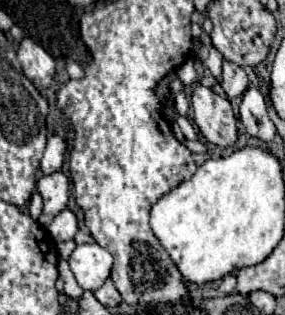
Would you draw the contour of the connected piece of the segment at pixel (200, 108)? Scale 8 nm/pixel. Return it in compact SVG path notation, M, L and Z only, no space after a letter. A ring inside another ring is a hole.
M196 86L192 92L192 112L198 130L210 144L230 146L236 142L238 122L226 98L220 98L210 88Z

